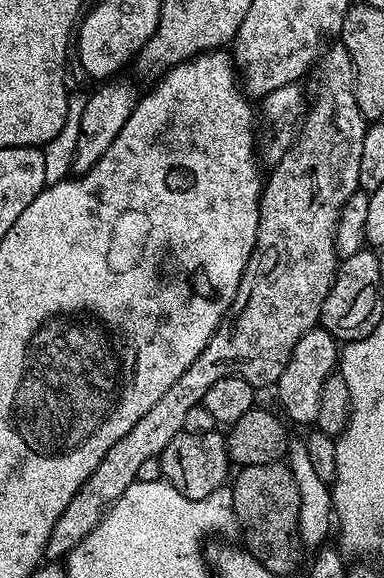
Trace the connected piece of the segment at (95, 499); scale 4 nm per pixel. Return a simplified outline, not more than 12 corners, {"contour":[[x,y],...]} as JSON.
{"contour":[[343,46],[263,184],[231,315],[103,454],[74,552],[224,376],[276,385],[318,327],[367,121]]}

